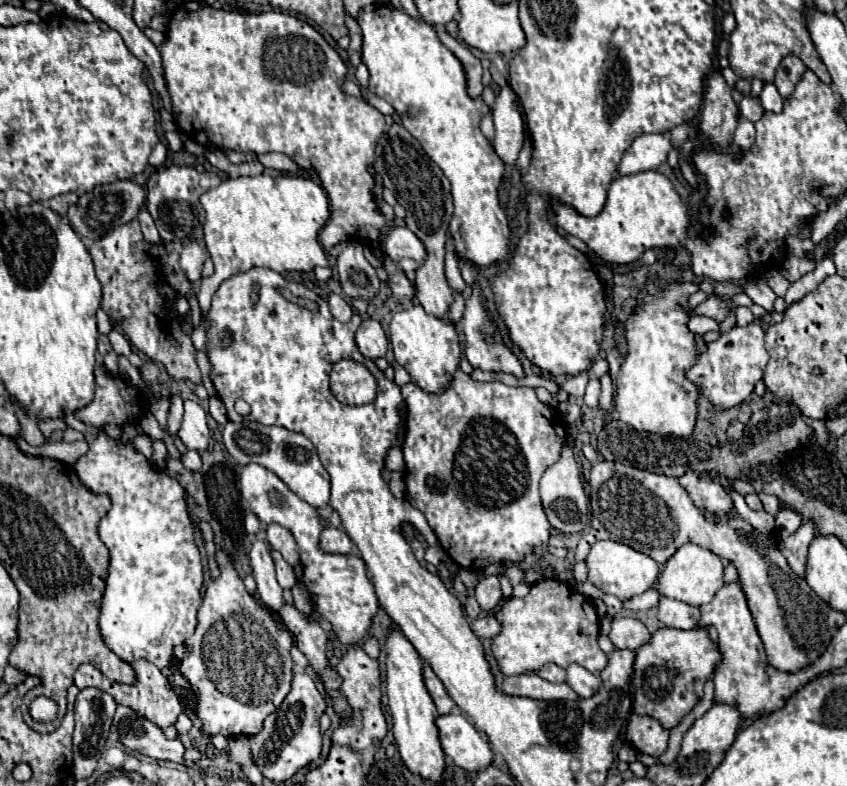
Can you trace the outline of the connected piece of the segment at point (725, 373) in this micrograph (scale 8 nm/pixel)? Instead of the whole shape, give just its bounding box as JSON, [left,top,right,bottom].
[686,321,768,409]

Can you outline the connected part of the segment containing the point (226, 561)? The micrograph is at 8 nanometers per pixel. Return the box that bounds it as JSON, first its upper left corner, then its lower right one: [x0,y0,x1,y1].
[180,551,292,737]

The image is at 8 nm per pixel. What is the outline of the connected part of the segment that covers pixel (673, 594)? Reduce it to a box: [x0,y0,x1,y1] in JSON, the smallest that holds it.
[658,543,724,607]

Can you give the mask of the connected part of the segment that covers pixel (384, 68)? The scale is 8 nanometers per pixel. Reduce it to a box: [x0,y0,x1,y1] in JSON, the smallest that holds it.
[358,7,512,267]

